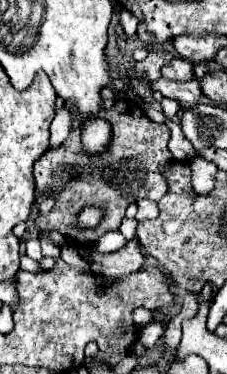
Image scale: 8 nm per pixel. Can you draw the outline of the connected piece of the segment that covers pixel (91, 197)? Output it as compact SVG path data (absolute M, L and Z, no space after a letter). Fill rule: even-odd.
M117 101L117 105L113 109L107 109L101 113L113 127L113 141L109 151L105 151L103 155L91 157L91 155L83 155L81 149L81 141L79 141L79 127L75 127L69 137L63 141L63 145L59 145L57 149L49 149L43 153L43 157L35 163L33 167L33 175L35 175L35 203L39 205L39 231L59 231L61 235L69 235L71 239L79 241L81 245L93 245L99 241L99 237L107 231L115 231L119 229L123 217L125 217L125 209L131 203L137 203L137 199L147 197L151 201L159 201L165 193L167 193L167 179L163 175L161 169L169 167L173 163L173 155L167 149L167 141L169 141L169 127L165 123L155 123L151 121L145 111L135 105L133 101ZM85 205L97 205L105 209L105 217L101 221L101 225L97 229L91 231L77 231L75 227L75 215L79 213L81 207Z

